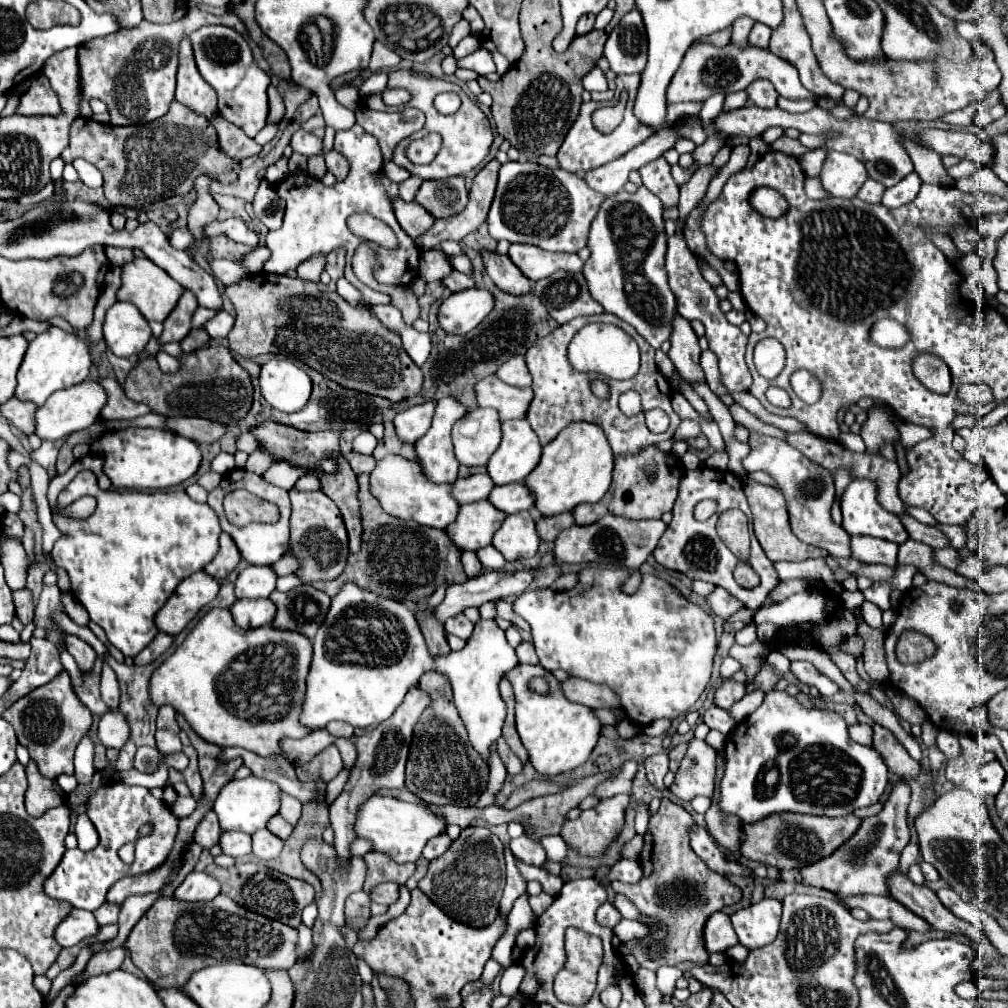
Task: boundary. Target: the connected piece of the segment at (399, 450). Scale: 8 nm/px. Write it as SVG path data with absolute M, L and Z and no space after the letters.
M385 421L385 437L379 441L379 445L377 445L375 451L373 451L375 461L381 461L381 459L387 457L387 455L401 455L401 457L405 457L405 459L409 459L409 461L415 461L413 445L405 445L405 443L401 443L401 441L397 439L391 421Z

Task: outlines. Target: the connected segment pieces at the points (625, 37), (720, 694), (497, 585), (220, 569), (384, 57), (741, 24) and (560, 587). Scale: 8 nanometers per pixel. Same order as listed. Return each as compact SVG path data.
M637 9L629 11L611 31L605 43L605 57L615 73L643 73L647 65L647 37Z
M731 679L723 681L721 687L715 691L715 705L721 709L729 709L733 703L737 703L743 695L745 695L745 685L743 683L735 683Z
M489 571L479 577L471 577L461 585L449 585L443 603L435 607L433 613L437 613L437 619L443 623L445 619L461 613L465 607L479 607L507 595L521 595L529 589L531 579L531 571Z
M221 533L219 551L217 551L215 559L209 565L205 565L203 571L209 573L213 579L221 581L223 577L227 577L237 567L239 561L241 561L241 555L239 555L239 549L235 547L233 539L227 533Z
M375 43L373 45L373 55L371 55L371 63L369 63L369 69L371 71L381 71L381 69L387 69L387 67L395 67L397 63L401 61L401 57L387 49L383 43Z
M739 17L735 23L733 23L733 37L731 37L731 41L737 45L737 47L745 47L745 45L749 45L749 31L751 31L751 27L753 27L753 19L749 19L749 17Z
M563 574L549 588L554 591L566 591L573 588L577 582L577 574Z

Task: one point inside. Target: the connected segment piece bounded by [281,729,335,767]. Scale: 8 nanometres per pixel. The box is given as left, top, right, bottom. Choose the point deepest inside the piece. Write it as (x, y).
(299, 751)

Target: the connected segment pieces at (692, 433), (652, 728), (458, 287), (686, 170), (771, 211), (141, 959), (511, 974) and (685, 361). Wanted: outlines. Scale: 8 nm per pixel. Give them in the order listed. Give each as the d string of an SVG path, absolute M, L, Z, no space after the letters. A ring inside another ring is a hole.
M681 421L681 425L675 431L675 441L689 441L701 435L701 429L697 429L697 421Z
M659 719L647 725L644 728L644 734L650 737L661 736L666 733L671 726L671 721L668 719Z
M453 271L449 277L443 279L443 285L445 285L447 289L451 289L451 293L457 293L457 291L465 291L465 289L475 287L475 281L473 281L471 277L459 273L459 271Z
M677 163L677 165L671 167L671 173L673 173L673 179L675 179L679 185L683 185L683 183L687 183L687 181L691 179L691 175L693 175L697 169L699 169L697 163L693 163L691 167L681 167L681 165Z
M769 187L755 189L749 197L749 203L757 213L767 217L779 217L781 213L787 211L787 201L775 189Z
M223 893L207 903L179 903L173 897L167 897L167 899L161 897L133 927L125 947L131 951L133 963L149 977L149 981L153 981L159 989L165 989L165 987L179 987L189 979L193 971L209 965L217 965L223 961L245 963L259 969L291 969L297 961L297 929L287 927L281 921L273 921L263 915L251 913L239 907ZM165 961L175 965L171 973L163 971Z
M513 963L509 969L505 969L501 975L501 993L507 997L513 997L519 991L519 983L523 975L525 975L525 969L519 963Z
M679 313L673 319L673 333L671 333L671 349L669 359L673 361L675 369L681 373L681 377L687 383L703 381L703 369L699 365L699 339L687 319L683 319Z

